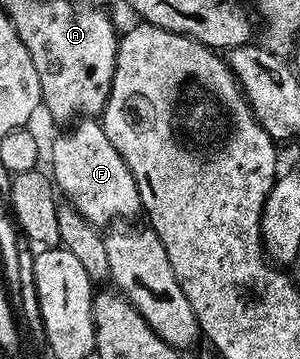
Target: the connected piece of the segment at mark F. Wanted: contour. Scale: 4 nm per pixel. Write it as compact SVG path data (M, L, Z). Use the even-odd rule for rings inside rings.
M90 117L82 120L84 131L80 131L80 139L72 143L72 149L68 143L59 143L57 140L51 146L50 173L57 190L62 195L66 194L67 202L98 229L115 221L131 220L136 214L139 216L143 207L132 171L111 145L103 126Z

